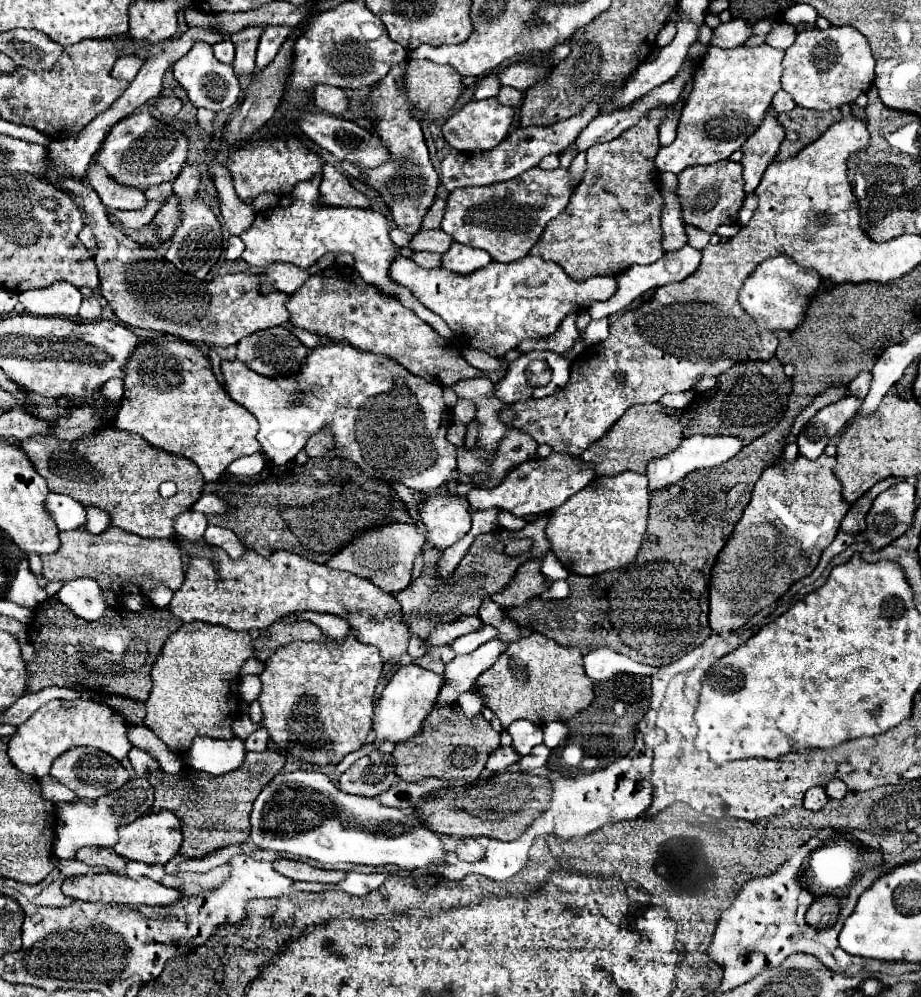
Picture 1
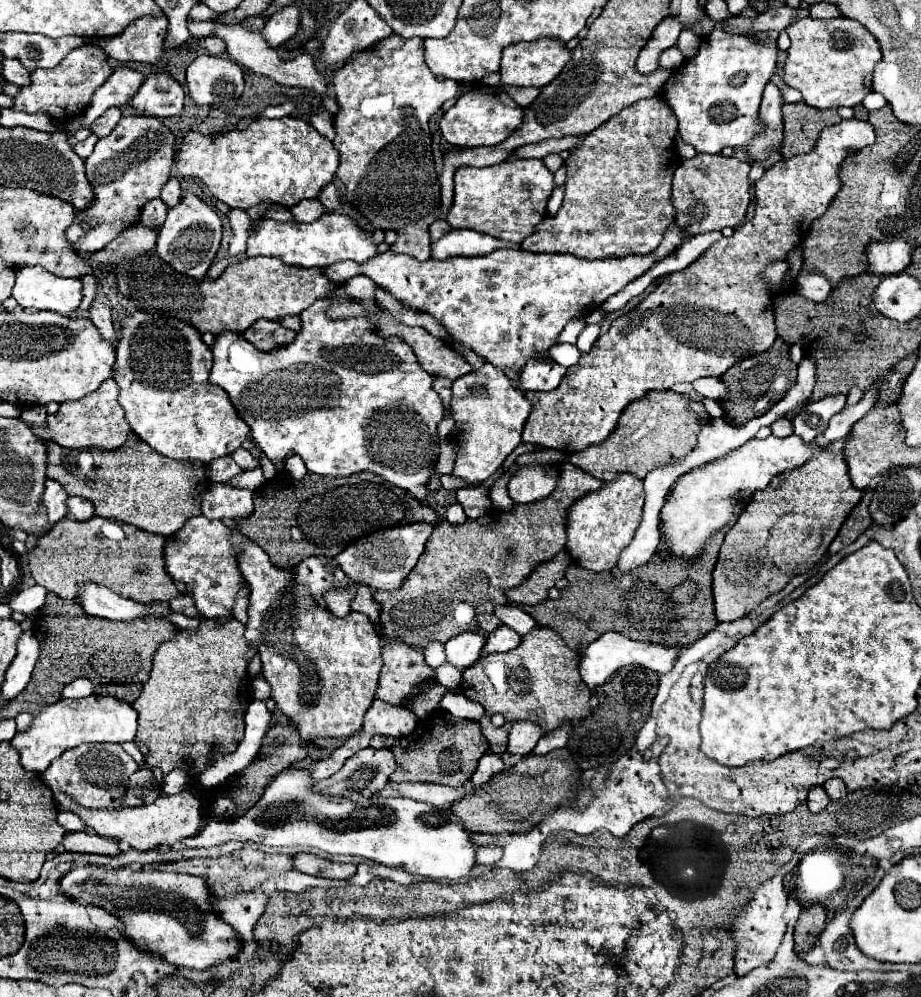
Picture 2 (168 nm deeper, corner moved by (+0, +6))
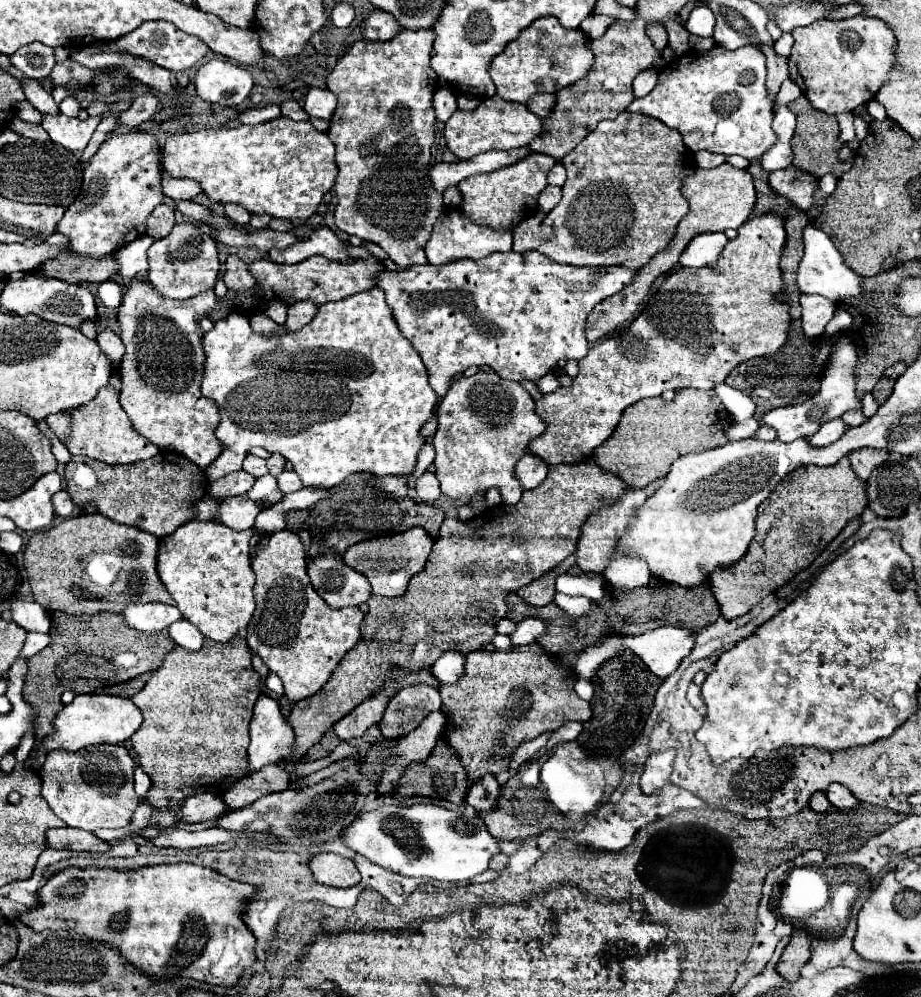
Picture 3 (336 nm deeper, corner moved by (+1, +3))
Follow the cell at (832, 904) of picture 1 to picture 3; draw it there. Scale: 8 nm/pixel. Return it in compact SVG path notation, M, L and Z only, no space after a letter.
M797 929L791 935L789 945L783 949L783 955L777 963L777 971L785 975L789 981L795 981L799 977L799 969L809 961L811 957L811 937L805 929Z

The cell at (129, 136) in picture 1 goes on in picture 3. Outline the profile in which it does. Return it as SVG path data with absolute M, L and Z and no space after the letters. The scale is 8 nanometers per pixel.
M131 131L131 133L113 133L99 151L91 157L91 161L85 165L83 171L83 189L75 203L65 211L63 219L57 225L57 231L69 237L71 247L77 255L89 255L89 257L105 257L109 253L115 253L123 245L131 243L139 235L145 233L145 219L147 215L163 203L165 195L161 191L161 169L159 169L159 153L161 147L155 139L155 135L145 131Z

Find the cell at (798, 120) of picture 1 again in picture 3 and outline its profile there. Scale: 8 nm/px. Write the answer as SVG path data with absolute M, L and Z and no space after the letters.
M799 97L797 101L789 103L789 109L795 113L797 117L797 129L795 129L795 135L793 135L793 165L799 167L799 169L805 169L805 171L813 171L813 175L817 177L823 177L827 173L833 173L837 177L841 177L841 173L845 173L853 163L841 163L837 159L837 149L841 147L839 145L839 125L837 125L837 119L829 113L821 113L817 109L813 109L807 101L807 97Z

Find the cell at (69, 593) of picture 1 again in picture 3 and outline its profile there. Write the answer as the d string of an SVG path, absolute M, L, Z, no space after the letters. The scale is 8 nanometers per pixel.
M131 603L119 615L129 627L145 633L157 633L167 629L173 621L183 619L183 615L173 605L165 603Z

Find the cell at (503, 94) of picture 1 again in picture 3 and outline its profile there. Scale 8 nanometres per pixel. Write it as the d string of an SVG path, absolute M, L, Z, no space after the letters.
M537 93L537 95L533 95L533 97L529 99L527 109L529 109L531 113L535 113L537 117L543 119L543 117L547 117L547 115L551 113L553 103L555 103L555 95L549 95L549 93Z

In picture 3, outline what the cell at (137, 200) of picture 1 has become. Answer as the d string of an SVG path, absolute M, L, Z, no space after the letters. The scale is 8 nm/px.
M159 205L145 221L145 233L153 239L165 237L175 223L175 209L171 205Z

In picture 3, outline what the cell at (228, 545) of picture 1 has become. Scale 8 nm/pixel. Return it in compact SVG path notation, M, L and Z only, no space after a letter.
M279 531L273 533L267 547L259 547L257 555L251 563L255 573L255 615L247 625L247 645L249 649L263 659L271 673L279 675L285 687L287 701L295 703L315 695L331 677L339 661L347 651L351 651L361 641L361 621L363 613L359 607L345 607L345 609L331 609L313 589L307 577L307 563L305 563L305 547L297 533Z

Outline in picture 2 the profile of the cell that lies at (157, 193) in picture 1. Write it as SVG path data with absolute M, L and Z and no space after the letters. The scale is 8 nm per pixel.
M170 178L168 184L166 184L166 186L162 188L162 192L160 192L160 198L162 198L170 208L178 206L178 202L182 200L182 188L180 188L180 182L178 182L176 178Z

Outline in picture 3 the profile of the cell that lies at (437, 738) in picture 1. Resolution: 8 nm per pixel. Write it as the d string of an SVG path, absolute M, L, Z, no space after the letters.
M439 739L437 745L433 747L431 755L427 757L425 763L409 765L405 769L405 773L399 779L399 787L397 787L397 795L401 797L409 797L409 795L423 795L423 797L433 797L433 799L447 799L453 803L463 803L469 791L469 781L467 781L467 771L461 765L459 755L449 749L449 743L445 739Z

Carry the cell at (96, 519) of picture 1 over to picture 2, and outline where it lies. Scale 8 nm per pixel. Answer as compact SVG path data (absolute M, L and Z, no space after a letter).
M70 496L66 500L66 506L68 506L68 514L74 518L74 520L88 520L94 516L94 506L90 502L86 502L84 498L78 498L78 496Z

